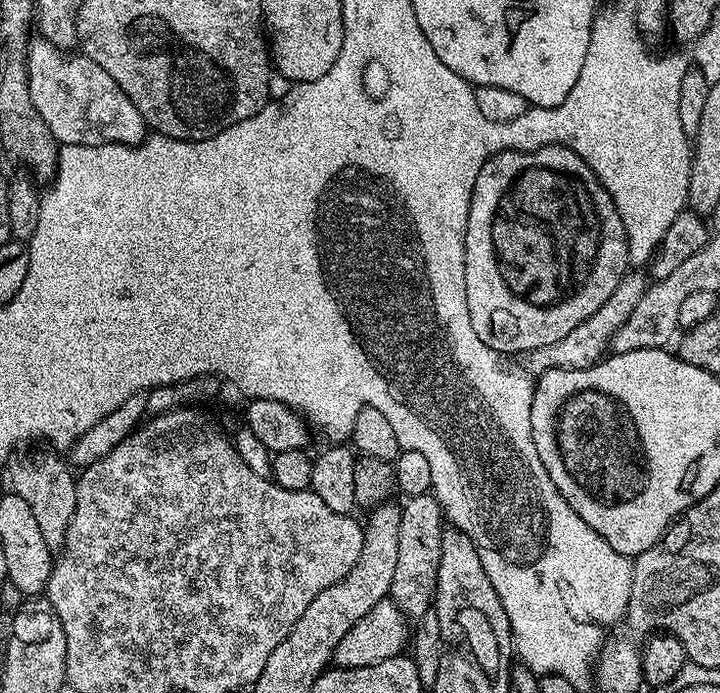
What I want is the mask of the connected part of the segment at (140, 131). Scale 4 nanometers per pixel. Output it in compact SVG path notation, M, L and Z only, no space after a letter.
M33 39L28 45L28 85L30 100L34 102L34 110L50 126L50 134L61 145L77 144L78 146L102 146L103 144L141 144L149 135L150 129L142 114L138 114L138 106L122 94L122 86L98 66L90 57L83 54L69 54L60 51L46 40Z

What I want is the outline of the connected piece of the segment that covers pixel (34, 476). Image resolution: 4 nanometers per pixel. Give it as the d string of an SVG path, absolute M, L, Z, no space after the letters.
M28 450L17 451L6 464L8 480L12 483L9 484L11 491L16 492L18 498L24 499L29 504L34 519L38 521L38 527L40 527L46 546L53 550L59 550L64 547L70 518L74 518L77 477L74 475L69 461L59 451L24 451Z

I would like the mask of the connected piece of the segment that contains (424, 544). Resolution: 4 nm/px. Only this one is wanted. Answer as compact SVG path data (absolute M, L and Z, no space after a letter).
M435 495L410 496L403 501L398 522L398 562L394 569L390 599L409 621L421 620L433 607L445 527L444 509Z

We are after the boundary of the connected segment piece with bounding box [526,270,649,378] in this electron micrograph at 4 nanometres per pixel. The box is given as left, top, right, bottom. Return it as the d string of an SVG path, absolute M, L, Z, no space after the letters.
M640 270L625 272L622 282L618 282L614 294L610 294L610 298L606 298L606 306L602 306L602 310L598 310L598 314L590 314L590 318L585 320L580 319L578 326L574 326L574 330L564 333L564 337L558 342L554 342L554 346L538 346L538 350L527 353L526 360L529 364L527 367L530 369L531 375L539 378L546 370L588 368L592 364L600 363L602 359L600 351L606 348L613 334L618 330L618 326L622 326L622 322L626 322L626 318L630 318L634 306L638 306L638 298L642 298L642 294L648 289L649 281L644 280L644 274Z

